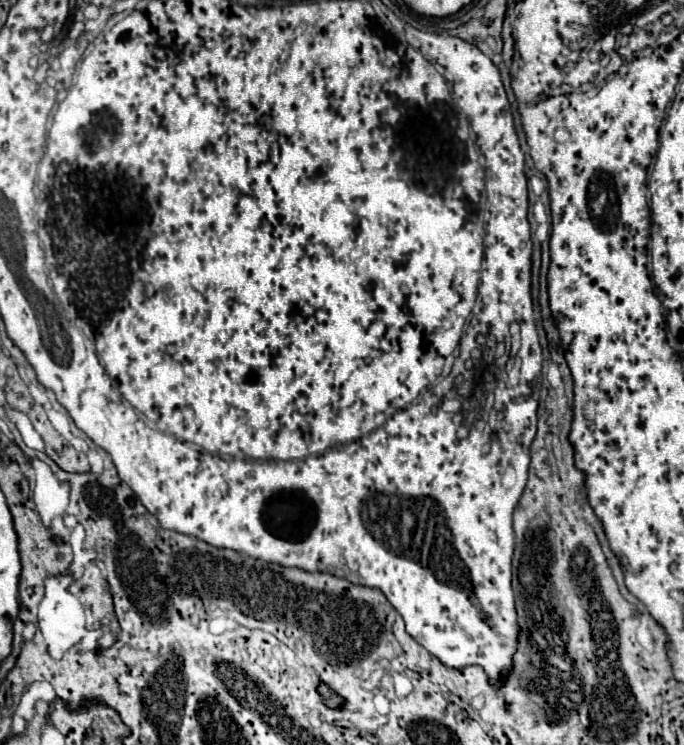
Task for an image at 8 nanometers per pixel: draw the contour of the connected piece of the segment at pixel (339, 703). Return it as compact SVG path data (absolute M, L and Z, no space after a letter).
M318 683L316 691L318 691L318 695L322 697L322 701L324 701L326 707L330 707L330 709L342 709L342 707L344 707L342 695L338 695L336 691L332 691L326 683Z

